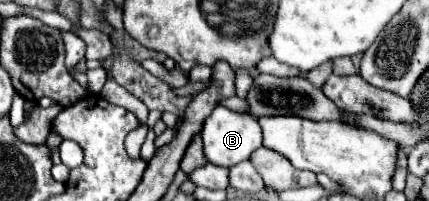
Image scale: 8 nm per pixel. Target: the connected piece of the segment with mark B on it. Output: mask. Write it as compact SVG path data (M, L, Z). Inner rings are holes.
M218 105L204 123L202 139L204 139L204 155L206 155L206 159L210 163L232 167L232 165L236 165L240 161L250 159L250 155L256 149L262 147L262 129L260 129L256 117L236 113L236 111L230 111L230 109Z

